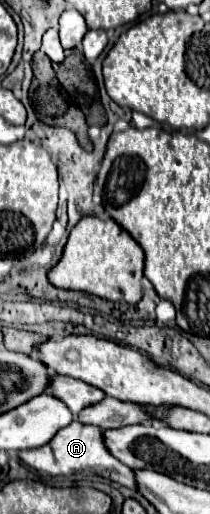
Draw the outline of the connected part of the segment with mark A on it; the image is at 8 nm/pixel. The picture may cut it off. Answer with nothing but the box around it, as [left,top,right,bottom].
[20,423,138,489]

